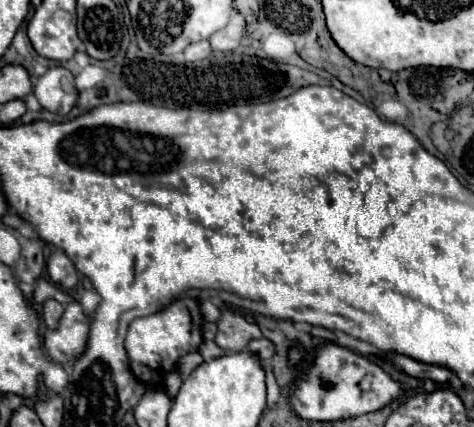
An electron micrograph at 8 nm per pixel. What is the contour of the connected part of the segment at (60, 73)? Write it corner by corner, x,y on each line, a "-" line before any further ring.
61,66
49,68
33,82
33,94
45,110
65,116
77,100
73,74

